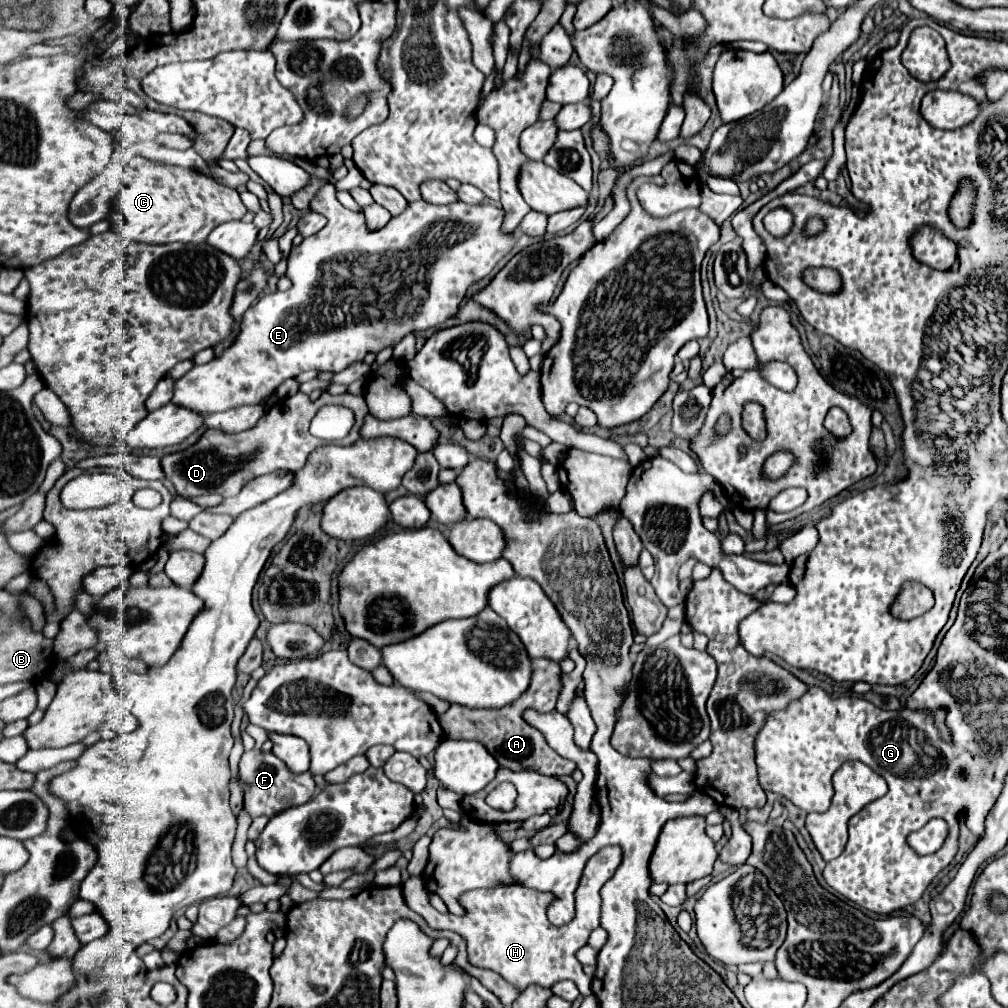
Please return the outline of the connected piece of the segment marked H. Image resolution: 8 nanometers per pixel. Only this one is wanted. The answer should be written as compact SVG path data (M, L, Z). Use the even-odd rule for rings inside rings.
M616 846L600 848L592 858L588 858L576 900L576 916L566 926L552 926L546 918L546 908L552 902L552 894L532 890L524 884L508 884L496 888L480 888L466 892L460 904L466 908L464 916L440 914L428 902L428 892L420 878L408 878L404 882L406 904L420 914L432 930L452 930L466 938L468 962L480 968L496 970L506 982L510 982L518 992L526 990L530 984L542 988L552 988L560 980L572 980L582 996L590 996L590 978L584 974L576 952L588 944L588 936L600 926L600 888L614 874L622 860L622 852Z

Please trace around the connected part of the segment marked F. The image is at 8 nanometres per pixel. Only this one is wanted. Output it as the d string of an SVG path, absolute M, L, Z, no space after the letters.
M254 748L242 754L238 772L244 782L244 810L252 818L256 816L272 818L288 808L296 808L310 802L314 796L314 780L310 772L292 776L280 758L276 758L272 752L262 752L260 748Z

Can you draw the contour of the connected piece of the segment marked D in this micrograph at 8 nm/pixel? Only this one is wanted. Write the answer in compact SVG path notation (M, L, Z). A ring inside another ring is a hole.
M296 392L286 400L276 402L260 420L260 424L256 424L256 428L244 430L240 434L206 430L200 436L200 440L188 446L186 450L164 454L162 456L164 478L168 478L174 490L186 498L204 496L204 494L220 494L222 498L230 498L230 496L236 496L248 482L256 480L258 476L264 476L276 470L298 472L304 468L308 454L314 448L326 444L326 440L314 438L308 432L310 420L314 418L316 410L326 404L344 404L356 412L356 416L360 418L360 426L354 426L350 432L350 442L356 442L360 438L360 428L368 414L368 406L362 396L354 396L348 392L334 396L334 394L322 392L318 400L310 400L306 394Z

